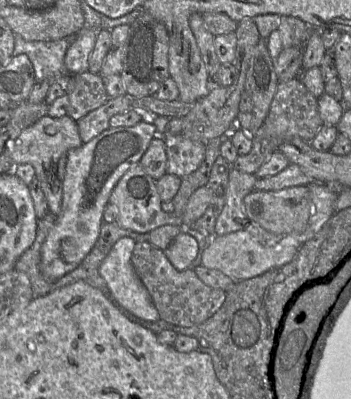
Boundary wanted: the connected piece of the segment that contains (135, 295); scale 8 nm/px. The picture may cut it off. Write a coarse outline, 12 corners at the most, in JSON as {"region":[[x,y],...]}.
{"region":[[120,238],[100,264],[121,310],[155,322],[159,313]]}

